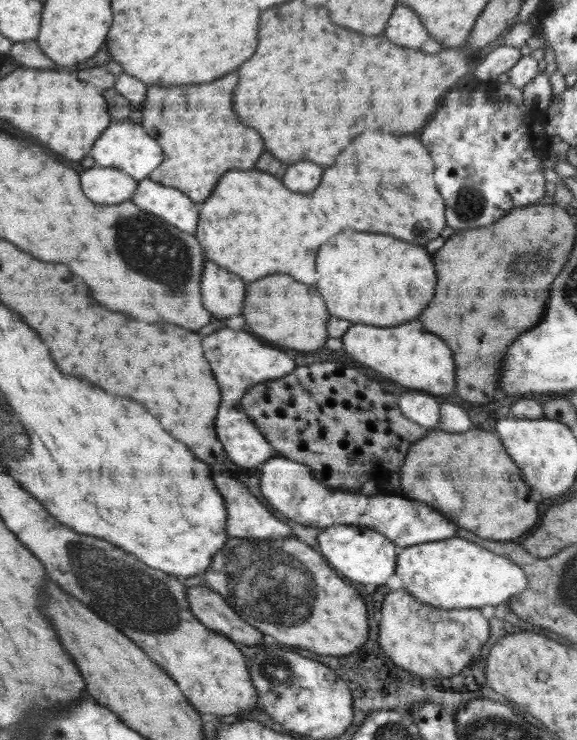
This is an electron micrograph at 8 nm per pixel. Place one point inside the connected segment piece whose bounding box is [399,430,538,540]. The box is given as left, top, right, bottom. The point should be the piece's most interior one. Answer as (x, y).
(499, 506)

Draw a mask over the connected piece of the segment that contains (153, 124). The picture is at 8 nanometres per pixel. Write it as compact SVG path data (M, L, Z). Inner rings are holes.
M238 72L226 74L209 83L182 86L150 85L143 104L141 125L161 147L165 159L148 177L154 182L177 188L196 204L204 202L214 190L220 176L232 168L250 170L262 150L264 142L254 128L244 126L232 110L232 92L238 86ZM202 106L212 118L202 120Z

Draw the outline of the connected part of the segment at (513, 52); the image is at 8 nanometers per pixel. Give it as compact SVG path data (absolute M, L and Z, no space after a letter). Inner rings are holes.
M500 45L492 50L484 60L476 63L475 78L483 82L496 84L500 74L507 73L522 56L520 49L508 45Z

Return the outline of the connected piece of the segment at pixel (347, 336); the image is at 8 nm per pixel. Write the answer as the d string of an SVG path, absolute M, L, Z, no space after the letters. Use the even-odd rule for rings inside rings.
M418 320L391 327L352 324L342 335L342 344L343 349L354 359L378 371L389 382L408 386L412 390L422 390L423 393L436 397L450 394L456 388L453 352L438 336L426 332L426 328Z

